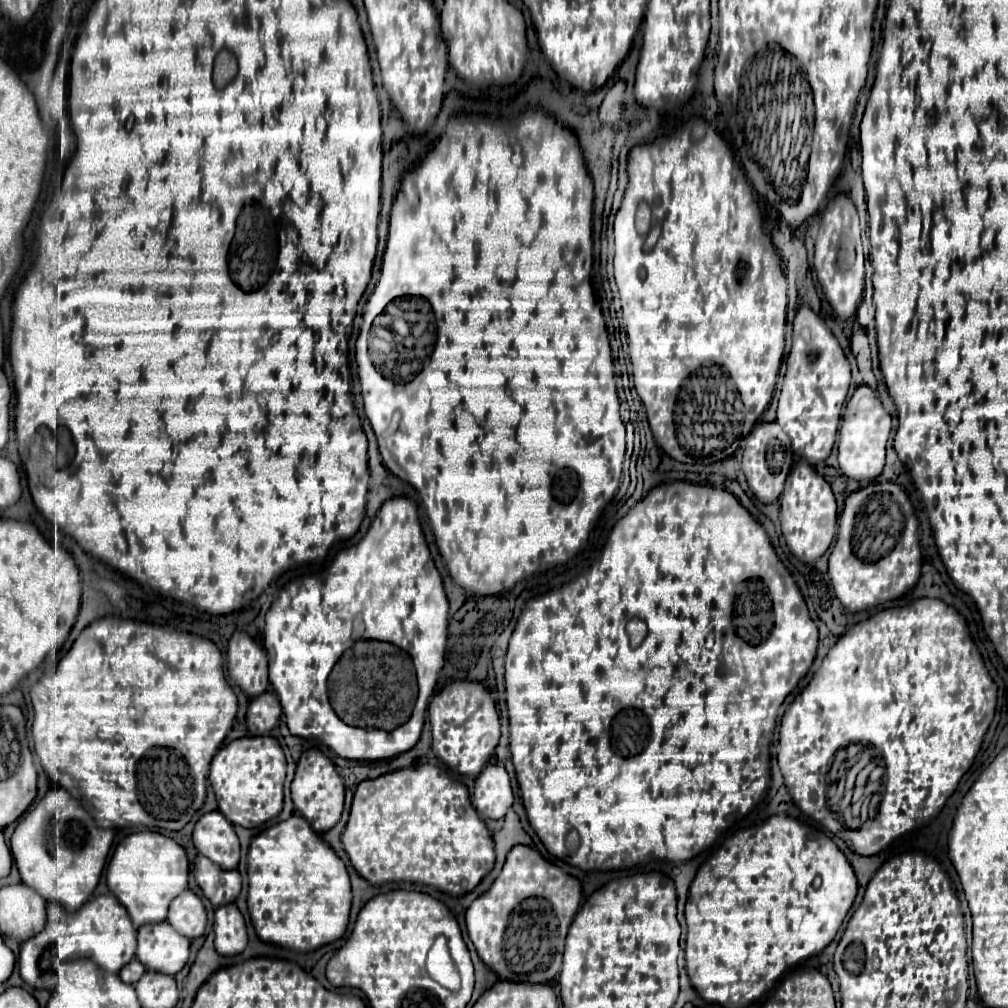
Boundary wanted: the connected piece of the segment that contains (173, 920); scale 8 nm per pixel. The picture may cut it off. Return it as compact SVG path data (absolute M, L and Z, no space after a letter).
M186 889L170 903L166 921L184 937L196 939L196 937L204 935L208 917L206 917L202 899L192 889Z

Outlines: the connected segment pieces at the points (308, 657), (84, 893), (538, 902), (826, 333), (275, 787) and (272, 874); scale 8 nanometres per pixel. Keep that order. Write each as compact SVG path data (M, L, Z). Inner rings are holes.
M392 497L384 501L384 505L378 509L364 539L358 545L346 549L342 555L338 553L326 577L306 577L302 581L284 587L284 591L278 595L278 599L272 603L270 611L266 613L263 647L266 647L270 661L270 683L274 687L274 693L280 691L278 697L290 733L304 739L316 737L340 757L356 759L356 761L374 761L374 759L396 757L412 749L420 739L420 731L424 725L424 711L430 703L430 697L438 681L438 673L444 665L446 637L448 637L446 593L442 587L442 577L434 567L428 545L424 541L416 505L408 497ZM360 639L390 641L406 649L414 659L416 675L418 675L418 699L412 717L404 725L396 727L394 731L384 731L384 729L368 731L362 727L346 725L330 705L327 687L330 671L334 663L340 659L340 655Z
M62 787L50 789L18 821L10 849L18 865L22 883L30 885L46 901L56 901L66 911L76 911L98 885L106 863L114 829L100 829L94 817Z
M514 845L492 887L468 907L468 935L480 959L496 971L500 979L548 983L560 973L566 919L570 927L580 901L582 887L576 877L564 873L558 865L548 863L536 849Z
M802 305L794 319L792 349L788 355L788 371L780 389L776 421L788 433L794 453L810 465L824 461L834 447L848 387L850 363L836 335L826 327L820 315L816 315L808 305Z
M270 737L234 739L214 755L210 763L210 783L214 787L220 813L234 825L258 827L282 811L282 791L286 777L286 757L280 743Z
M294 813L290 819L272 825L252 839L248 851L248 879L248 909L262 941L278 943L294 951L312 951L344 935L352 905L348 871L342 859L318 833L310 829L310 823L302 815Z

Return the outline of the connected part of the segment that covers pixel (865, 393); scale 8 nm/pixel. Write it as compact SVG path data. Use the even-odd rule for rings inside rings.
M868 385L856 387L852 399L846 405L842 427L840 427L840 441L838 441L838 463L846 477L856 481L870 481L882 473L884 455L886 455L886 441L892 429L892 417L876 397L876 393Z

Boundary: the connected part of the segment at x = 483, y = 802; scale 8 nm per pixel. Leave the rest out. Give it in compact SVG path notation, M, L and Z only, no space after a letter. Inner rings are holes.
M490 763L476 777L474 787L474 807L484 819L502 819L512 807L514 795L510 785L510 775L504 765Z

